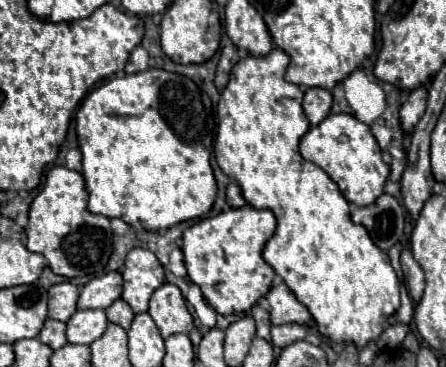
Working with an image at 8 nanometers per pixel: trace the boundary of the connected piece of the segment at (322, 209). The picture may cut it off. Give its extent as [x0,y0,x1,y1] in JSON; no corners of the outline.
[215,48,401,350]

